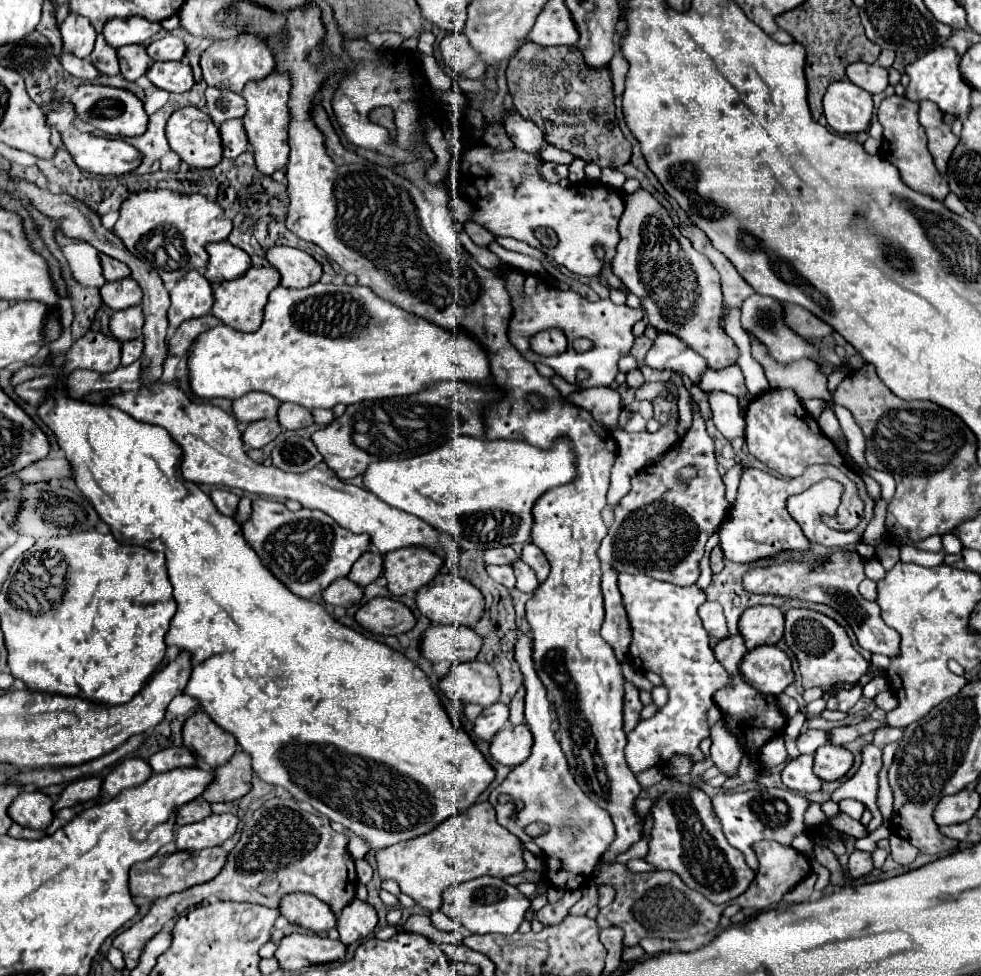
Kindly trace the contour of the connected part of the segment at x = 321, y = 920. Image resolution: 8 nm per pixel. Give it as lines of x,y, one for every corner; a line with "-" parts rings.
286,894
280,900
280,916
284,916
290,924
298,924
312,932
326,932
334,928
336,918
332,910
314,898
312,894

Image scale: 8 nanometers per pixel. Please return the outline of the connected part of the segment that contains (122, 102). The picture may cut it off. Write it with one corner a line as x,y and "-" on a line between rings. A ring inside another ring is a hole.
82,84
76,94
72,94
72,104
76,108
76,114
82,122
90,124
92,128
110,134
110,136
140,136
148,128
148,114
142,108
142,102
138,96
134,96
128,90
110,88
110,86
98,86
98,84

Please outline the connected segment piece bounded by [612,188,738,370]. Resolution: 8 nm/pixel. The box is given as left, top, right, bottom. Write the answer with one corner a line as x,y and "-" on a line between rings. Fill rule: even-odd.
644,188
624,196
624,212
618,224
620,244
612,260
612,272
636,294
656,330
680,336
690,348
704,356
710,368
726,368
736,362
738,350
720,328
722,292
720,276
710,260
696,252
688,238
674,226
670,212

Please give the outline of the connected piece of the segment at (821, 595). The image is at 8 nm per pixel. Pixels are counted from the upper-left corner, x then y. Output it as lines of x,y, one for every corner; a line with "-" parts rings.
834,552
822,566
814,568
812,572
806,570
804,564
780,564
770,568
756,568
744,576
744,588
748,592
758,594
778,594
788,598
800,598
810,602
822,602
832,608
836,608
850,628
856,634
858,644
872,652
872,654
884,654
884,656
898,656
900,652
900,636
896,630
888,628
880,616
880,606
876,602
868,602
860,596
858,586
864,580
864,568
860,562
860,556
856,552

